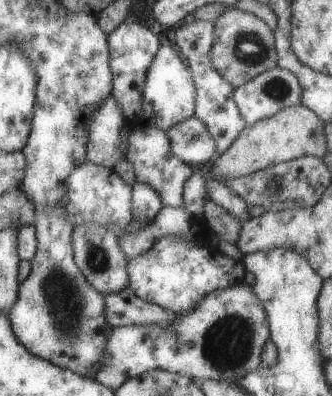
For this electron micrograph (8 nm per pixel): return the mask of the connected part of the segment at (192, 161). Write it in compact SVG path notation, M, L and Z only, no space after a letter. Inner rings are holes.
M195 117L186 119L170 127L166 134L172 152L193 168L197 168L215 157L216 141L200 119Z

